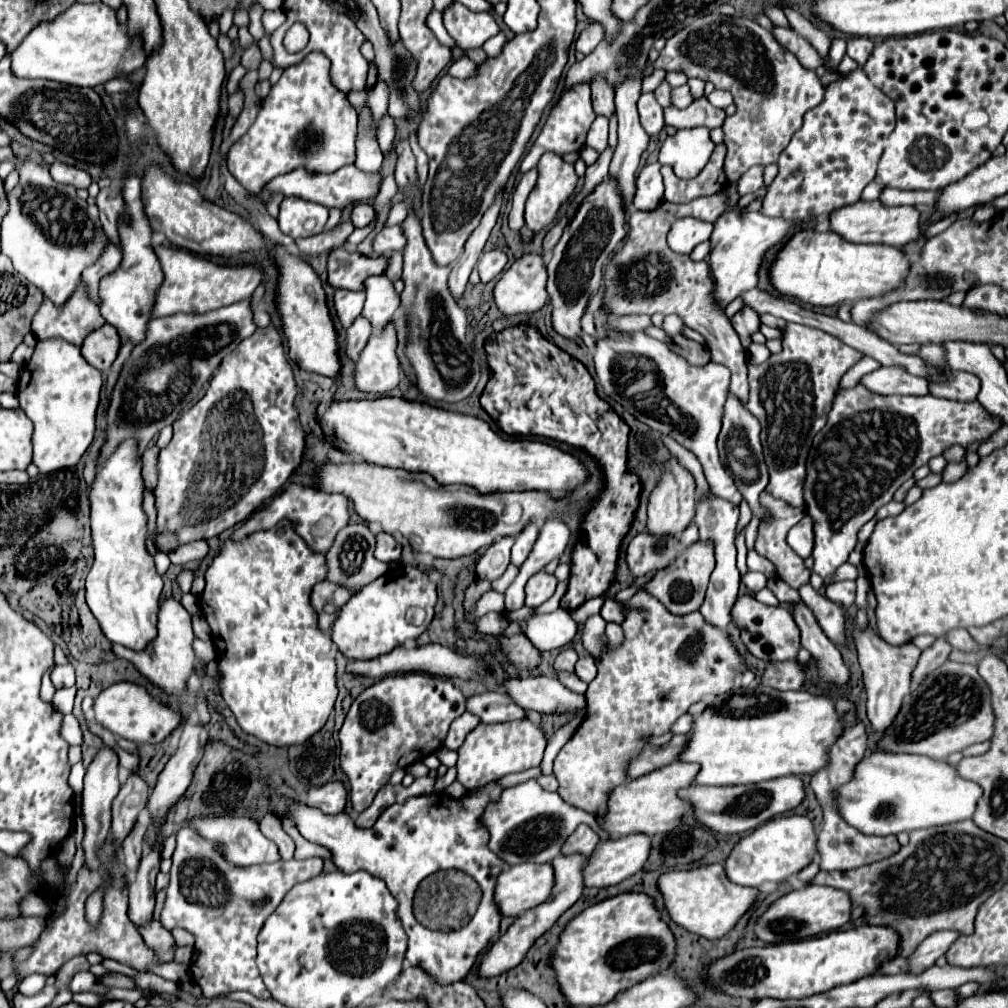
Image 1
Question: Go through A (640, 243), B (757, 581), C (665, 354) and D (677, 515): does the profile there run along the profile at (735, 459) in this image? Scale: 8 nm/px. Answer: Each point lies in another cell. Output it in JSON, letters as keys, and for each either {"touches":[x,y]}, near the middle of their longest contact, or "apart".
{"A":{"touches":[737,397]},"B":"apart","C":{"touches":[718,450]},"D":"apart"}

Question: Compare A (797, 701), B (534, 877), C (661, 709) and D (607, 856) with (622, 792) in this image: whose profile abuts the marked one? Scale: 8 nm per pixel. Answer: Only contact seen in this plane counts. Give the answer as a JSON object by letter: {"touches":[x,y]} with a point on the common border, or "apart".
{"A":{"touches":[695,762]},"B":"apart","C":{"touches":[609,797]},"D":{"touches":[629,833]}}

